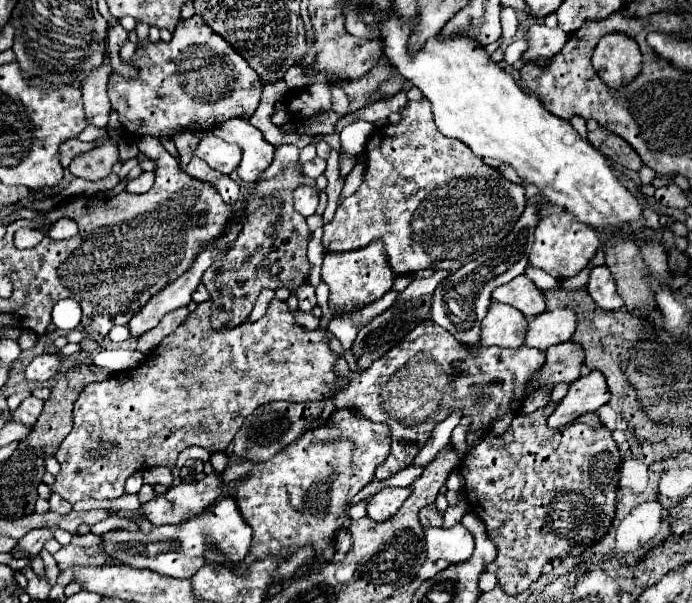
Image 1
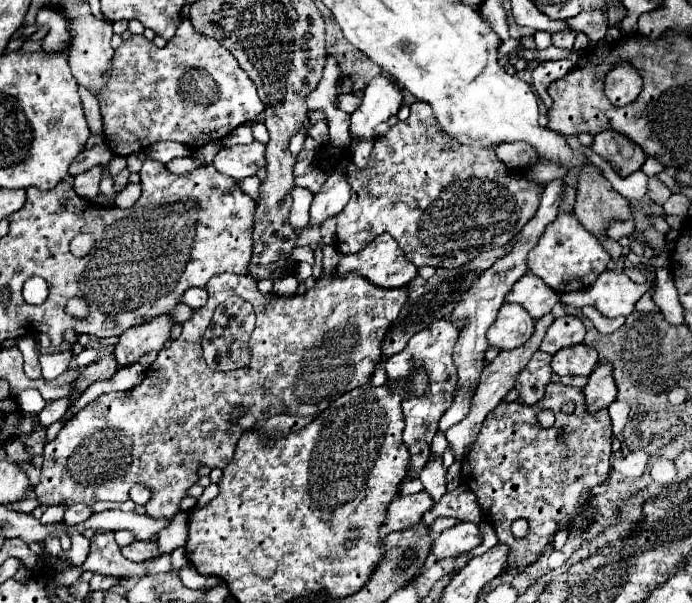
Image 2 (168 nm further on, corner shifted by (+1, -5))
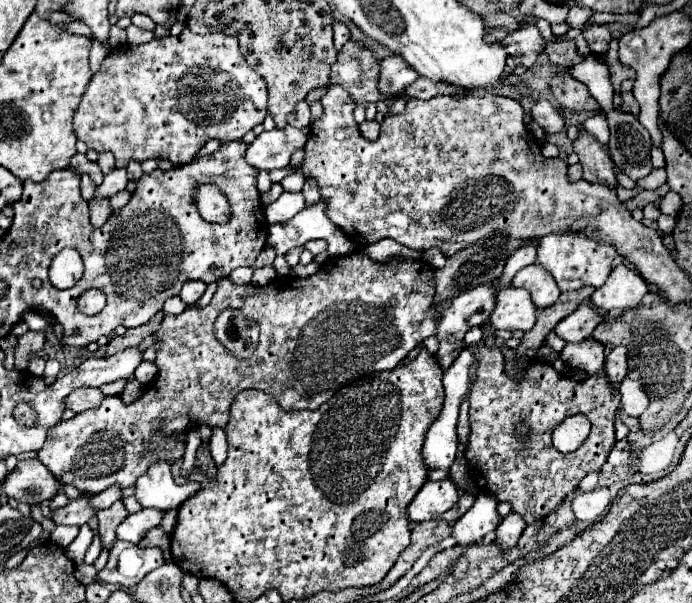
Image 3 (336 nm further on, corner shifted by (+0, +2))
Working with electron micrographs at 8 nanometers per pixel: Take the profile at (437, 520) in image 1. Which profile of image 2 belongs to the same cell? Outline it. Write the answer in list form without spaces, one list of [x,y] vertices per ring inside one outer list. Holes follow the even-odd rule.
[[[439,517],[439,519],[433,523],[433,527],[431,527],[431,535],[433,535],[433,537],[439,537],[445,529],[453,527],[457,521],[459,521],[459,519],[455,519],[455,517]]]

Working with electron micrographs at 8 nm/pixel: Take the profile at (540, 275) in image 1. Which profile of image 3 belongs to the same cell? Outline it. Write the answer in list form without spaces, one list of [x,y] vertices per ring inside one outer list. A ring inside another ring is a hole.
[[[620,264],[610,272],[606,284],[594,290],[590,300],[602,312],[622,312],[638,306],[646,292],[648,284],[638,276],[638,272]]]

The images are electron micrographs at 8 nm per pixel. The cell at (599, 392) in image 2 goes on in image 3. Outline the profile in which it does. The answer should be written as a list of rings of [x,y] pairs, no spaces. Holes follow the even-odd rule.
[[[624,346],[612,348],[612,352],[606,356],[604,372],[606,372],[608,382],[612,384],[612,390],[618,390],[620,382],[626,376],[626,348]]]

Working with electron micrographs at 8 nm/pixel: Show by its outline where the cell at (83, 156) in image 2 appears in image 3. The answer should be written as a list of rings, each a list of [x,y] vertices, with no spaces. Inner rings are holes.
[[[74,154],[72,156],[72,160],[70,160],[70,168],[72,170],[76,170],[78,174],[88,174],[92,180],[94,180],[94,184],[102,184],[102,172],[100,172],[100,168],[98,168],[98,164],[96,162],[90,162],[84,154]]]

